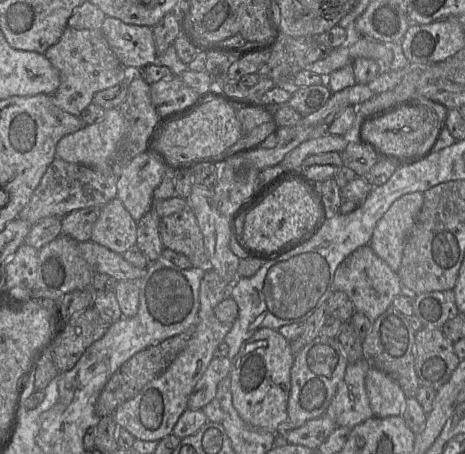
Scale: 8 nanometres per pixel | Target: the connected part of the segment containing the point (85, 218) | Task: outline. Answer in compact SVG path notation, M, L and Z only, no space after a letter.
M91 206L74 210L62 218L61 234L78 242L91 240L93 226L100 216L103 206Z

